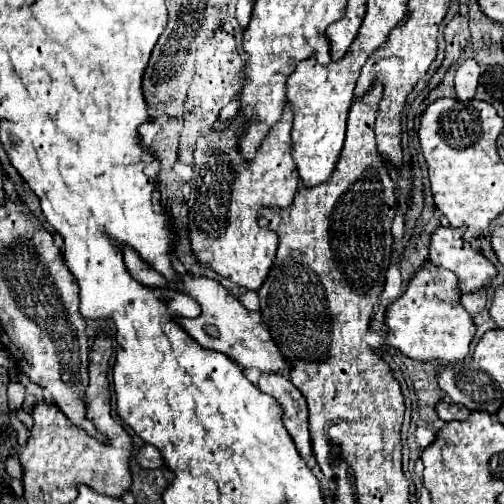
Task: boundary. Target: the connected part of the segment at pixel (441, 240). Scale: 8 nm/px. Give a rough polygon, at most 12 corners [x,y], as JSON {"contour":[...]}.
{"contour":[[462,229],[432,233],[430,263],[454,271],[462,293],[484,289],[498,269]]}

